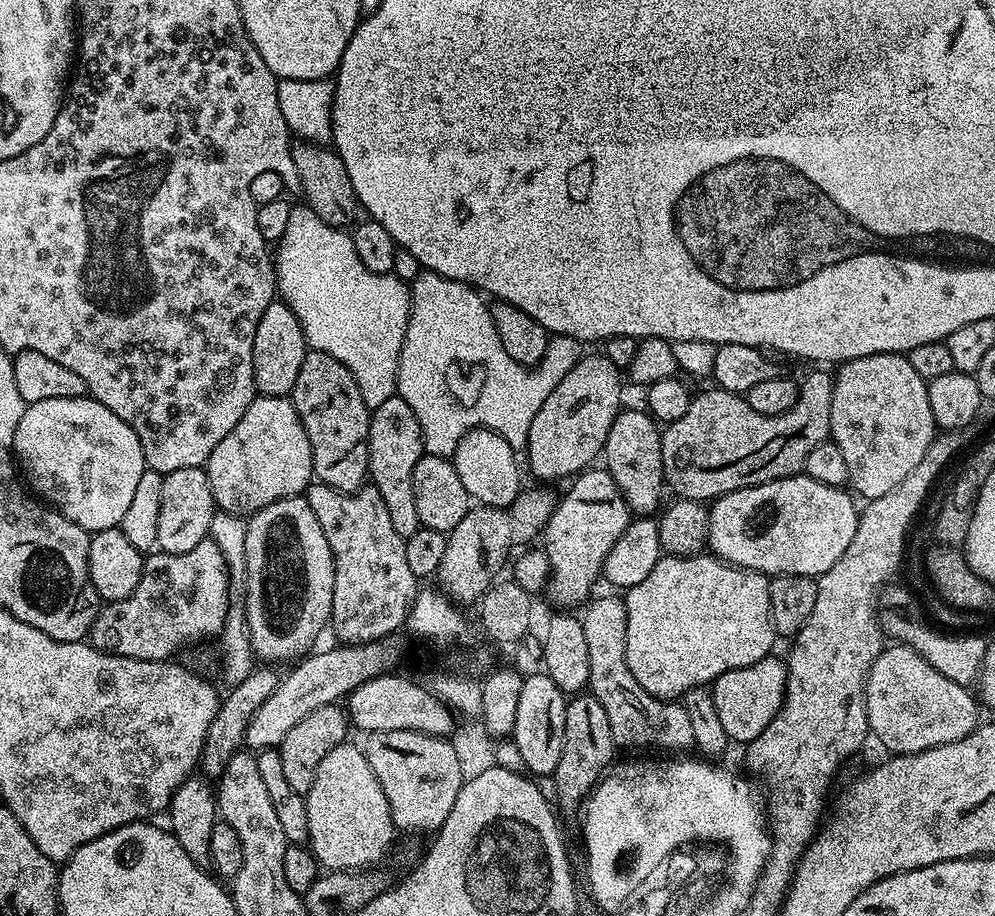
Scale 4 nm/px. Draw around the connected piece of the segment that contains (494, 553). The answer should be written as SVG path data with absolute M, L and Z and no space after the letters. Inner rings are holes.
M525 487L508 508L491 508L486 505L471 507L454 530L447 533L446 554L442 557L442 566L438 566L435 579L440 580L439 587L449 600L460 606L475 605L499 577L496 575L499 574L508 551L527 545L532 542L527 540L532 540L535 536L537 539L547 528L552 511L556 509L558 496L548 489L551 487L536 487L540 488Z

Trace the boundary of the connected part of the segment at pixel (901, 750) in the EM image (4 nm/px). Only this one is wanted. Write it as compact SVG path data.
M899 642L893 643L878 654L874 666L870 666L868 680L864 684L864 701L871 735L877 736L881 746L889 748L887 750L889 753L902 756L958 742L970 735L978 726L978 719L976 720L978 700L968 691L965 685L950 682L950 678L938 674L938 670L934 670L934 666L930 666L930 662L926 662L926 658L922 658L922 654L918 654L913 648Z

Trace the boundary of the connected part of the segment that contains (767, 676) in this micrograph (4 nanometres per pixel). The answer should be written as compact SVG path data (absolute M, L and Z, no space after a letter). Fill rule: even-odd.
M773 654L754 662L754 666L742 666L738 670L730 670L712 681L712 697L714 706L718 706L718 719L722 721L722 727L726 729L729 741L746 746L778 714L778 710L784 704L784 691L786 690L786 678L788 677L788 665L779 655Z

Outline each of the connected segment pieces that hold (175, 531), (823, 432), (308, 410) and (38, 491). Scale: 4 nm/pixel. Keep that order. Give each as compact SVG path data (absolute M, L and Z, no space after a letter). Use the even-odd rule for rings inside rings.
M203 467L174 470L162 482L162 506L158 509L158 542L156 548L170 554L186 554L198 542L209 539L214 501L208 473Z
M812 372L805 380L799 381L800 396L794 402L794 406L790 410L786 410L786 414L758 414L758 410L750 407L750 402L743 395L735 392L727 392L725 388L719 386L711 386L705 392L696 392L690 402L690 410L686 410L686 414L682 414L682 418L678 418L678 422L667 425L663 429L661 438L661 454L662 466L664 467L664 482L669 489L671 487L676 491L675 495L682 500L699 500L701 502L711 502L717 496L724 496L728 492L734 490L742 490L743 488L753 488L759 484L766 482L774 482L781 480L787 476L795 476L803 473L806 457L810 454L810 450L814 450L814 446L821 444L823 440L829 439L832 427L830 426L830 406L832 405L832 381L833 373L829 372Z
M305 351L302 370L290 397L294 410L310 438L315 479L340 492L365 487L368 475L368 422L370 410L362 402L360 388L342 362L325 352Z
M87 394L74 398L46 398L27 405L18 421L18 430L14 430L10 448L18 461L18 468L20 464L24 471L26 484L28 479L27 487L41 501L70 518L70 522L85 528L89 534L120 525L122 514L126 514L138 481L146 471L138 434L134 434L134 430L130 430L114 410L102 406L102 402Z

